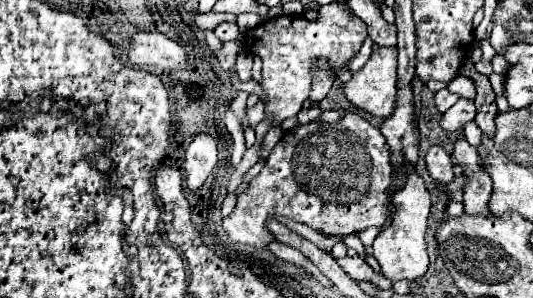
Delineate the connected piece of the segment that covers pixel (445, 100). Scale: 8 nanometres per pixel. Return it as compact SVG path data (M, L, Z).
M440 89L438 93L434 93L434 103L436 103L436 109L438 109L440 113L448 111L448 109L456 103L456 99L458 99L458 95L452 95L452 93L446 91L446 89Z

